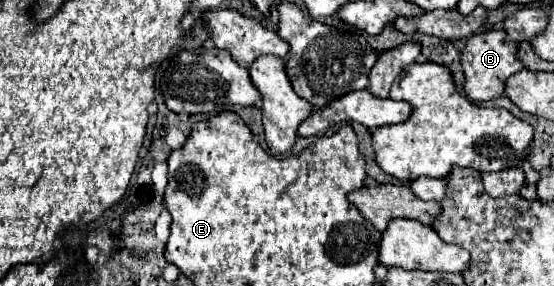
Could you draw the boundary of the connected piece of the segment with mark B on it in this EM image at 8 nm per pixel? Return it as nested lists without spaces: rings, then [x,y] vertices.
[[[489,30],[477,33],[467,40],[467,46],[461,54],[461,64],[463,64],[463,72],[465,72],[465,92],[469,98],[473,98],[477,102],[487,102],[487,100],[495,100],[495,98],[503,96],[507,78],[525,68],[517,58],[519,44],[509,42],[509,40],[505,40],[505,37],[504,30]]]

